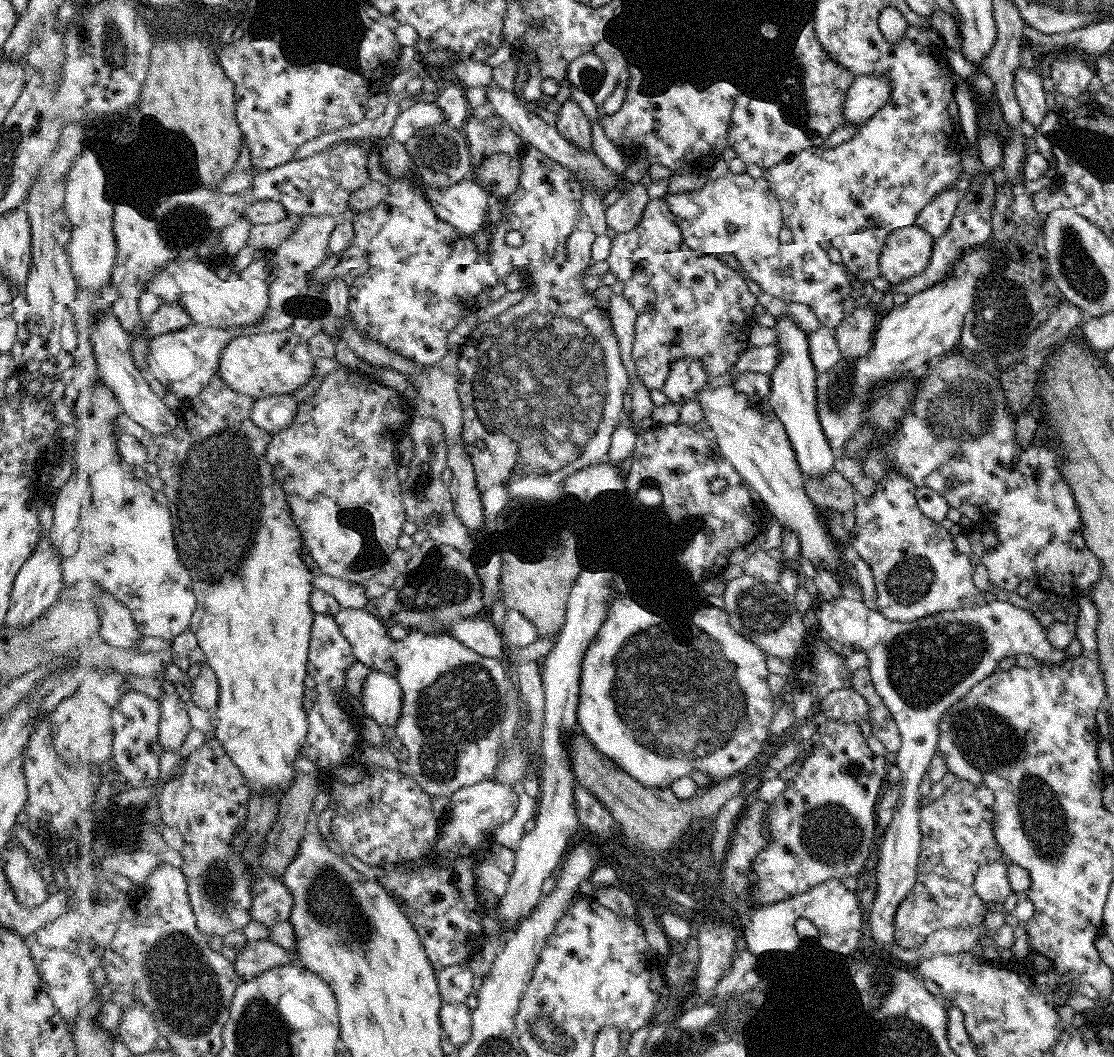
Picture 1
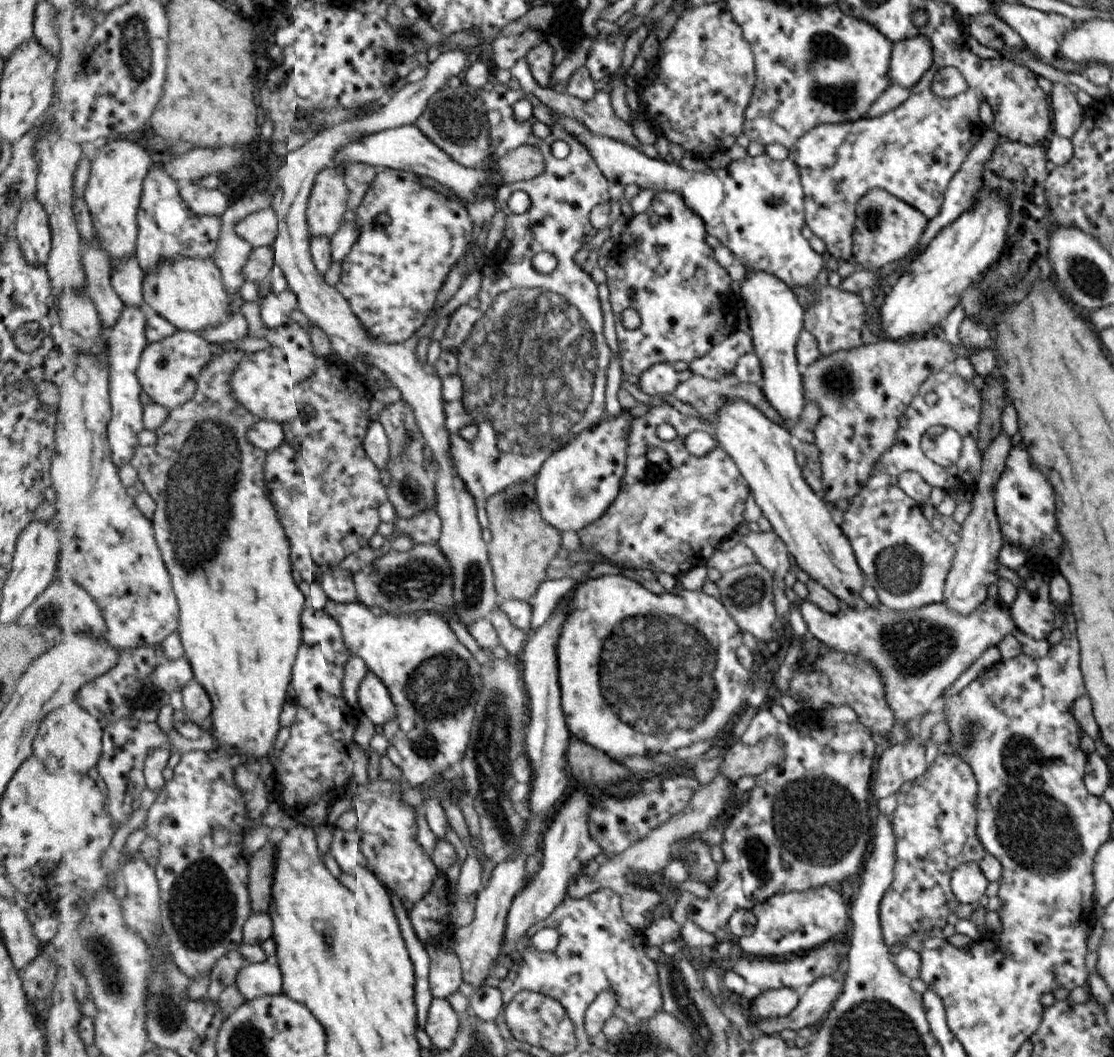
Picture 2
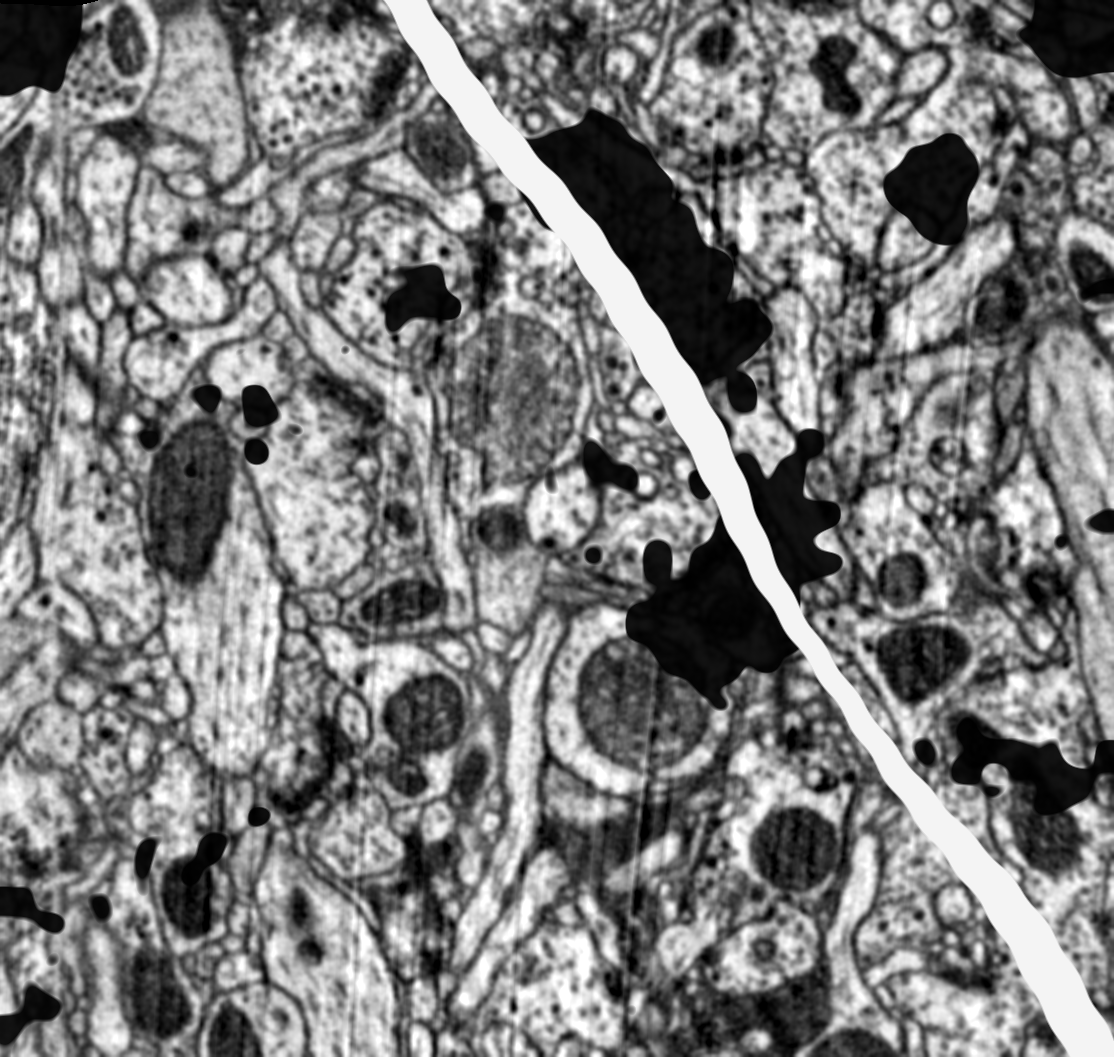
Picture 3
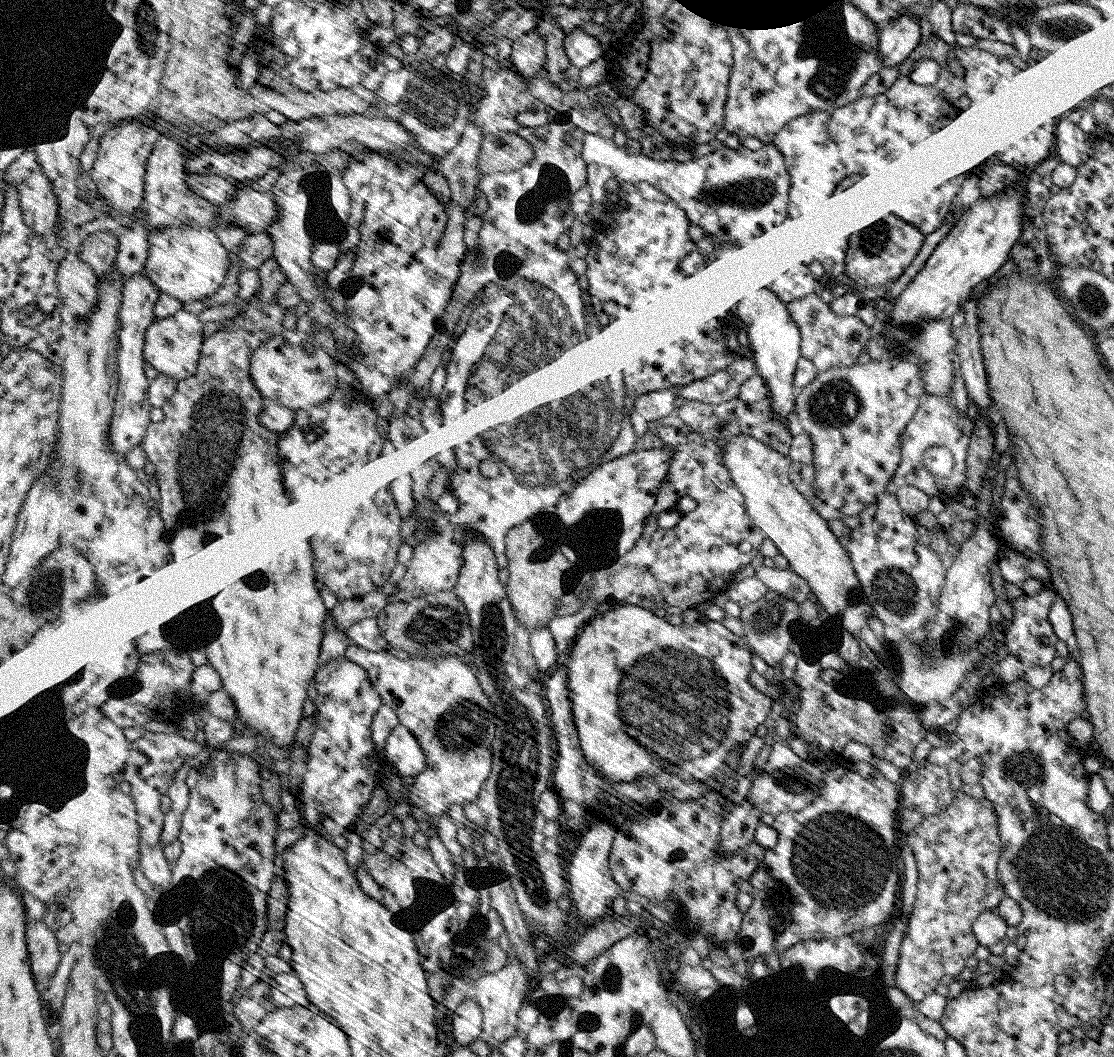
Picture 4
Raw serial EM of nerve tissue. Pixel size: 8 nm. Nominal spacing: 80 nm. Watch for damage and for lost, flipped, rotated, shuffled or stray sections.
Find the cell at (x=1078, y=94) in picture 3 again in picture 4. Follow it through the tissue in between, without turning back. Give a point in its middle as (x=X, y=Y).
(x=1071, y=146)

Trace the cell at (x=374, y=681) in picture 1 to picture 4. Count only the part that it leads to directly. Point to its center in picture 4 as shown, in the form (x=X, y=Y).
(x=403, y=750)

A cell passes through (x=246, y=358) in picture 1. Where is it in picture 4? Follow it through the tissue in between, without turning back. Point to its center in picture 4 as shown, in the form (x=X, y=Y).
(x=296, y=370)

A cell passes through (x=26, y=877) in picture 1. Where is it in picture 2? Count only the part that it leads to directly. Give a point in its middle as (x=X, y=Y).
(x=10, y=919)

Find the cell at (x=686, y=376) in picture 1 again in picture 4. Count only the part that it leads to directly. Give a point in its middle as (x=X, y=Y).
(x=649, y=408)

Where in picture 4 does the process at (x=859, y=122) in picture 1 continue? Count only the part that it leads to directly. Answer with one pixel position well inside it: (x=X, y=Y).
(x=898, y=39)

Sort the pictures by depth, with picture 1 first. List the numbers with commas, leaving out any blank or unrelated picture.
1, 3, 2, 4

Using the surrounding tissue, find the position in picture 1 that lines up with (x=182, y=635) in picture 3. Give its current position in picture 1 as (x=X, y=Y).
(x=215, y=624)

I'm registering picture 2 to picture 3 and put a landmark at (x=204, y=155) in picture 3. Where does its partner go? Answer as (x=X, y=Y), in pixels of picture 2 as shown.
(x=214, y=165)

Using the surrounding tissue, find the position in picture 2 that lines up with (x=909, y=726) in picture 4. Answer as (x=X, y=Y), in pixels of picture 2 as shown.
(x=888, y=685)

